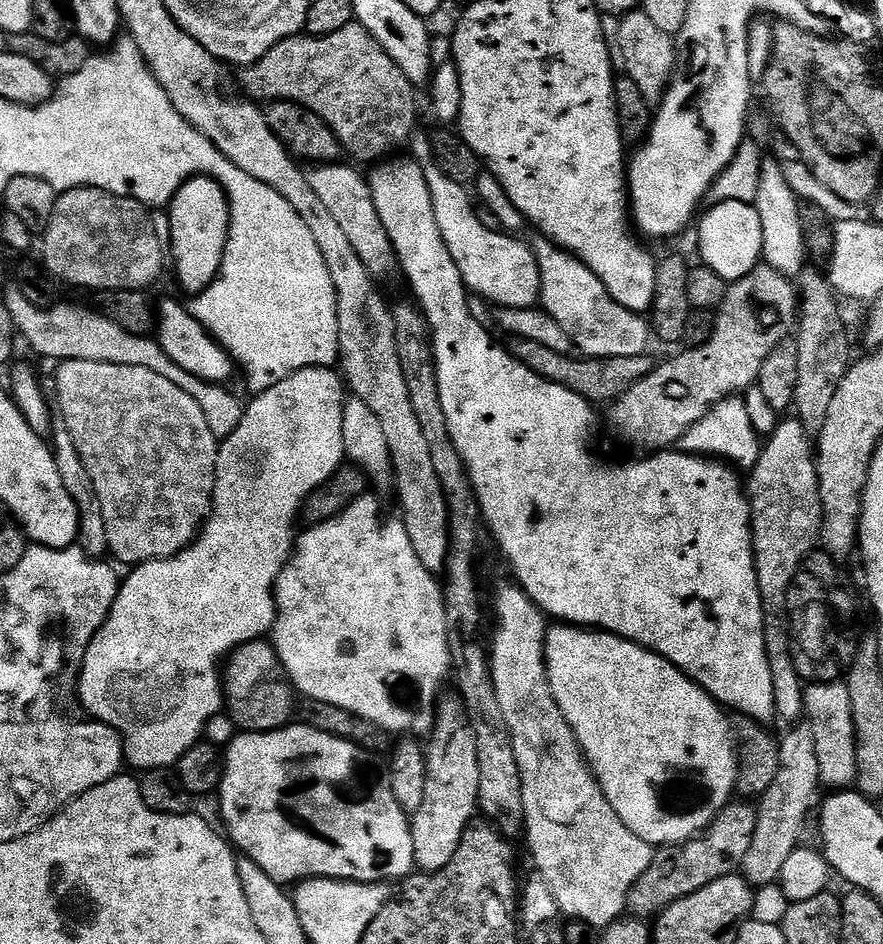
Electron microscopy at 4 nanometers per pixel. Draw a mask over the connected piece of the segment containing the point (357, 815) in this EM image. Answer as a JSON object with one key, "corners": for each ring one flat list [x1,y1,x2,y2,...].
{"corners":[[293,722,288,727,273,732,240,732,226,745,223,757,224,777,218,789,218,797,220,796,220,812,228,827,227,839,247,859,258,862,258,866,262,866,262,870,266,870,266,874,270,874,270,878,274,878,280,885,292,886,301,880,356,880,359,884,379,884,393,882,392,880,400,882,413,875,416,859,409,813,398,806,398,798,394,798,394,790,388,785,381,769,379,772,372,765,373,757,354,742,324,733,309,724]]}

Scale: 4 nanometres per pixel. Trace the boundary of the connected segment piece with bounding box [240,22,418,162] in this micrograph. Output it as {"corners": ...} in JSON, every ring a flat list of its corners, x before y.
{"corners":[[353,22,342,26,329,36,310,36,297,34,275,44,257,64,249,64,243,69,240,84,244,87,243,95,256,102,275,102,289,100,301,104,306,110,318,114,326,126,338,138,341,149,353,156,351,159,380,162,391,157,397,150,409,143,416,124,417,89,406,78,406,74,382,50,382,46,360,23]]}

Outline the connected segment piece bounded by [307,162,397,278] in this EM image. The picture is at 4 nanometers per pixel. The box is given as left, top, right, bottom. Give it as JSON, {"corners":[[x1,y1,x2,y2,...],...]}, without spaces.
{"corners":[[324,162,313,172,307,173,310,186,314,186,314,194,330,210,330,215,338,222,338,227,346,234,346,239,354,250,358,250,358,258,362,258,364,265,368,267,373,277,386,275,391,268,397,267,396,251,392,248,390,238,378,218,378,210,374,207,374,194,370,190,365,173,359,172,351,163]]}

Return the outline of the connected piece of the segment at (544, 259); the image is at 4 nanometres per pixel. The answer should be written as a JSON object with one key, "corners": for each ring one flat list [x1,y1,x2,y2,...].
{"corners":[[540,238,537,241,537,244,534,244,534,251,540,267,539,303,542,305,543,311,548,312,550,318,554,318,554,322,558,322,558,326,562,326,562,330,566,330,566,334,570,334,573,345,577,349,581,348,579,351,585,357,645,355,649,351,649,321,641,313,626,310,626,306,614,302,614,298,610,298,606,286,602,286,600,279,578,257,572,255,571,252,565,252,563,248,557,248,551,240]]}

